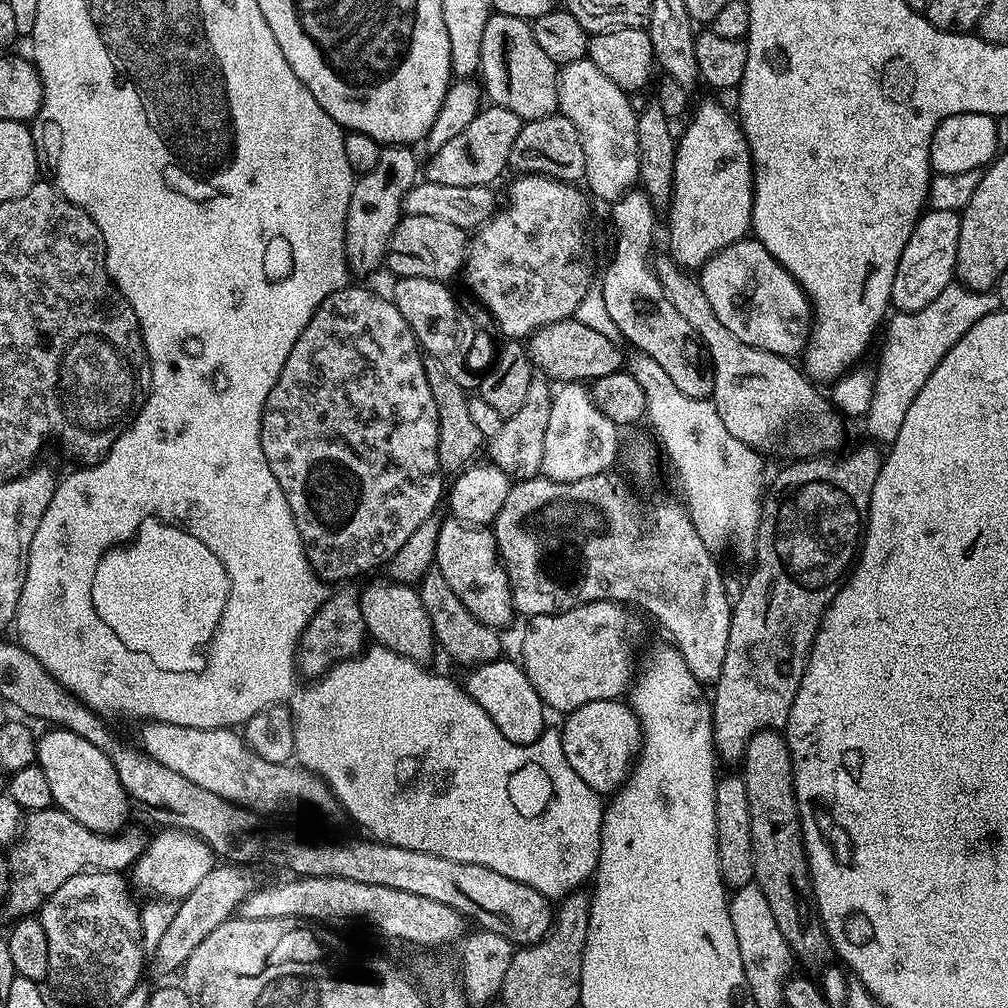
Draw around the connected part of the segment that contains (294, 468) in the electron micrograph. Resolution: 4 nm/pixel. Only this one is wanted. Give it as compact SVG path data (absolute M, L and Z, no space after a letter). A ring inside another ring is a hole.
M349 286L330 294L330 298L326 298L316 307L316 312L310 318L306 330L302 330L298 342L294 342L294 350L290 350L290 354L286 358L286 366L282 366L282 374L278 374L278 382L274 382L274 390L270 390L270 394L266 398L264 413L262 414L262 452L266 454L266 462L270 462L270 470L274 474L274 478L278 478L278 486L282 486L282 494L286 494L286 502L290 506L290 514L294 514L294 522L298 526L298 534L304 540L308 560L312 563L312 568L317 576L325 582L344 580L347 576L356 576L359 572L372 572L375 568L383 569L388 561L394 558L394 554L398 554L398 550L402 550L402 546L406 546L406 538L410 538L410 534L414 534L414 530L418 530L418 526L422 526L422 522L426 522L426 518L434 515L439 504L441 507L442 497L446 492L446 480L441 475L440 467L438 466L438 406L434 406L434 394L430 394L430 382L426 380L424 357L425 353L422 351L420 343L417 342L416 336L410 330L406 318L402 318L402 314L396 309L396 305L392 303L387 295L379 296L378 293L371 292L368 288Z

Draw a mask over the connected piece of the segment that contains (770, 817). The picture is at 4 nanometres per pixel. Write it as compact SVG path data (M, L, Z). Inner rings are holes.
M765 730L754 734L744 751L742 761L742 775L746 782L746 790L750 798L750 838L754 846L754 883L765 894L767 905L782 932L782 938L792 948L792 955L800 960L812 972L820 972L818 987L828 999L829 1005L840 1006L848 999L849 977L845 969L828 968L834 961L832 944L824 929L820 911L816 905L816 895L812 893L812 875L808 869L808 855L804 845L804 835L800 825L800 811L796 805L796 787L794 786L794 770L792 769L792 755L788 749L788 742L776 730Z

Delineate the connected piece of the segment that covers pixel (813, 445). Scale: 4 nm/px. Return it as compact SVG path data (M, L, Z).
M670 255L658 256L654 260L654 271L662 282L664 295L674 302L674 310L690 322L712 361L714 390L710 399L726 430L730 430L738 442L757 450L772 448L782 440L792 458L835 453L844 440L845 421L831 399L825 393L823 396L816 389L819 387L797 365L797 369L792 365L795 363L789 357L758 350L758 346L734 338L734 334L722 326L718 314L714 314L710 302L706 302L706 294L699 283L693 277L691 280L688 277L691 275Z

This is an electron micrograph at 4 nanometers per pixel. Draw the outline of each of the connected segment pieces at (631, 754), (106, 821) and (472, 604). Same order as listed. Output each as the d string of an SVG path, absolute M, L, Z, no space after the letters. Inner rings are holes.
M603 699L599 702L588 702L565 715L563 726L560 726L560 741L565 751L566 760L574 772L595 792L602 796L615 793L623 784L631 765L635 761L643 744L640 720L625 701Z
M53 727L45 736L39 737L36 763L42 774L46 774L46 782L50 782L53 805L70 814L70 818L82 822L82 826L95 832L115 834L129 823L130 801L122 782L118 782L110 758L106 758L98 746L90 746L86 738L78 738L78 734L65 728Z
M455 518L441 519L434 568L442 574L442 578L446 578L450 590L462 598L462 606L466 606L466 610L470 610L478 622L486 622L486 626L504 630L512 616L517 615L508 575L500 563L500 552L496 548L491 527L463 524Z

